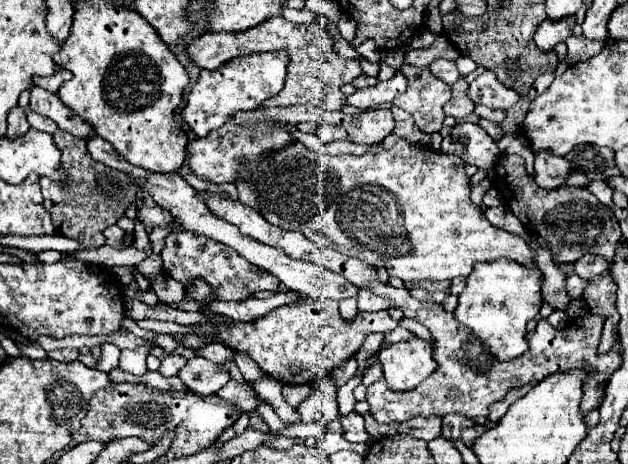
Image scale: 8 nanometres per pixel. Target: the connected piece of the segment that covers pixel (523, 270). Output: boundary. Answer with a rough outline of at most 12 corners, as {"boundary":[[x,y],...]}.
{"boundary":[[476,263],[454,311],[500,361],[528,347],[540,271]]}

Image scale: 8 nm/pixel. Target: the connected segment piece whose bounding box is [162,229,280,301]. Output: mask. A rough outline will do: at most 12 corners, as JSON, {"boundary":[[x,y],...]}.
{"boundary":[[174,229],[164,271],[188,287],[204,277],[222,301],[278,291],[276,277],[228,245]]}

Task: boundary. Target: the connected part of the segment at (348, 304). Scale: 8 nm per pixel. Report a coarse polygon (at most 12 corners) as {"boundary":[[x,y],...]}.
{"boundary":[[344,299],[340,313],[344,321],[354,321],[358,315],[356,299]]}

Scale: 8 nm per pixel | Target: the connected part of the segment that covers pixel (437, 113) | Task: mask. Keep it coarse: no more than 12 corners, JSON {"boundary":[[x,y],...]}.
{"boundary":[[400,67],[407,91],[393,104],[424,133],[442,129],[450,85],[428,67]]}

